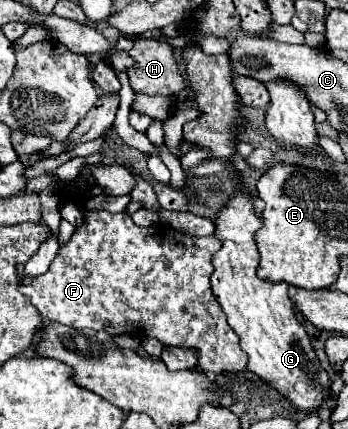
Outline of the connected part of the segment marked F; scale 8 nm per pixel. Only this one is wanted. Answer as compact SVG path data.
M90 209L90 211L84 211L84 225L76 227L72 237L68 239L68 243L64 243L60 249L58 249L58 255L54 257L50 269L40 275L40 277L34 277L28 285L18 285L20 293L26 295L32 305L38 309L40 317L44 321L58 321L62 325L68 325L68 327L74 327L74 329L96 329L96 331L106 331L110 335L134 335L138 339L142 337L154 337L158 339L164 347L182 347L182 349L192 349L198 353L198 363L196 363L196 369L200 369L202 373L206 375L226 375L226 373L238 373L238 371L244 371L246 369L246 363L248 363L248 357L246 353L240 349L238 345L238 335L234 333L234 329L228 325L226 321L226 315L222 313L222 307L218 305L216 297L212 295L212 289L210 289L210 275L214 271L212 267L212 255L220 249L222 241L218 243L214 235L208 235L208 237L192 237L192 235L186 235L186 233L180 233L180 231L174 231L170 229L168 233L164 233L160 227L138 227L130 215L126 213L108 213L108 211L98 211L98 209Z

